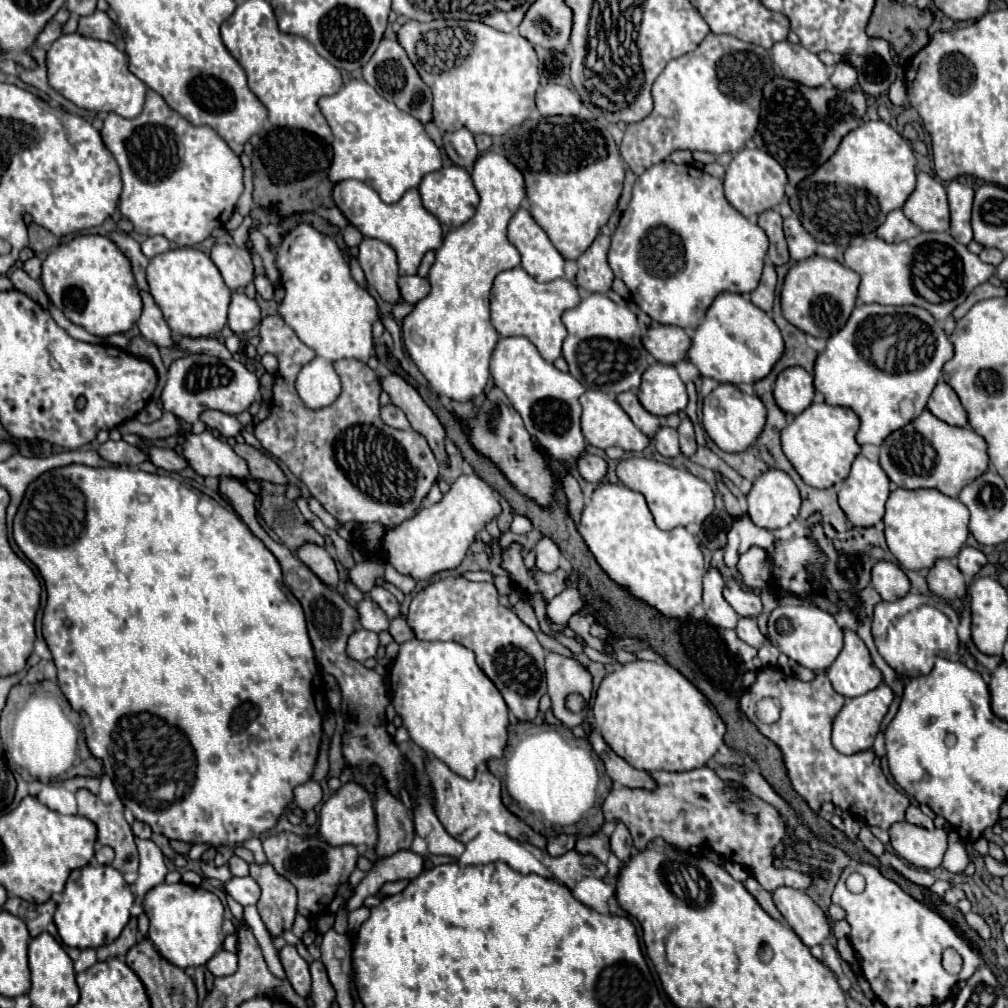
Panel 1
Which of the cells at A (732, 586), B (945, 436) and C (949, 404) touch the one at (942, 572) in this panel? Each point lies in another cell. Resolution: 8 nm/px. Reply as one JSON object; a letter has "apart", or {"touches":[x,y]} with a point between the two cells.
{"A":"apart","B":"apart","C":"apart"}

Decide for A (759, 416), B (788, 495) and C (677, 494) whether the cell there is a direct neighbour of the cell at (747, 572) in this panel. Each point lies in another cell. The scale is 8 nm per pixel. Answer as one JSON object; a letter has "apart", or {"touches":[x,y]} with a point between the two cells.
{"A":"apart","B":"apart","C":"apart"}

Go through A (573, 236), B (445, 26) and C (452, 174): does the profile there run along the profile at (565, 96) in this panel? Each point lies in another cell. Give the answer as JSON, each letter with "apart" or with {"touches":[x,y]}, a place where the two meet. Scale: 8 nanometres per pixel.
{"A":{"touches":[560,115]},"B":{"touches":[535,97]},"C":"apart"}

